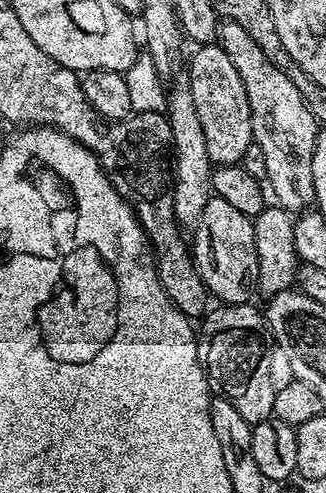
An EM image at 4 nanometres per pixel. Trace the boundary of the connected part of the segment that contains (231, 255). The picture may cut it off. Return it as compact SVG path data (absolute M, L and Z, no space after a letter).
M210 197L207 207L203 207L203 219L192 234L191 252L203 283L218 302L244 305L252 298L249 296L257 289L259 255L255 251L253 221L243 211L229 206L224 199Z

